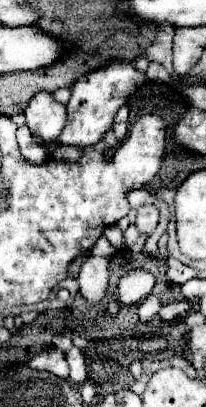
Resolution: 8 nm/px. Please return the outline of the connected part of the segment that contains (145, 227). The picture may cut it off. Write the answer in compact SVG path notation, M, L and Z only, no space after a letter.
M146 204L146 206L138 208L138 214L136 214L136 226L138 226L138 230L140 230L142 234L150 236L150 234L154 232L156 224L158 224L158 210L156 210L154 206Z

